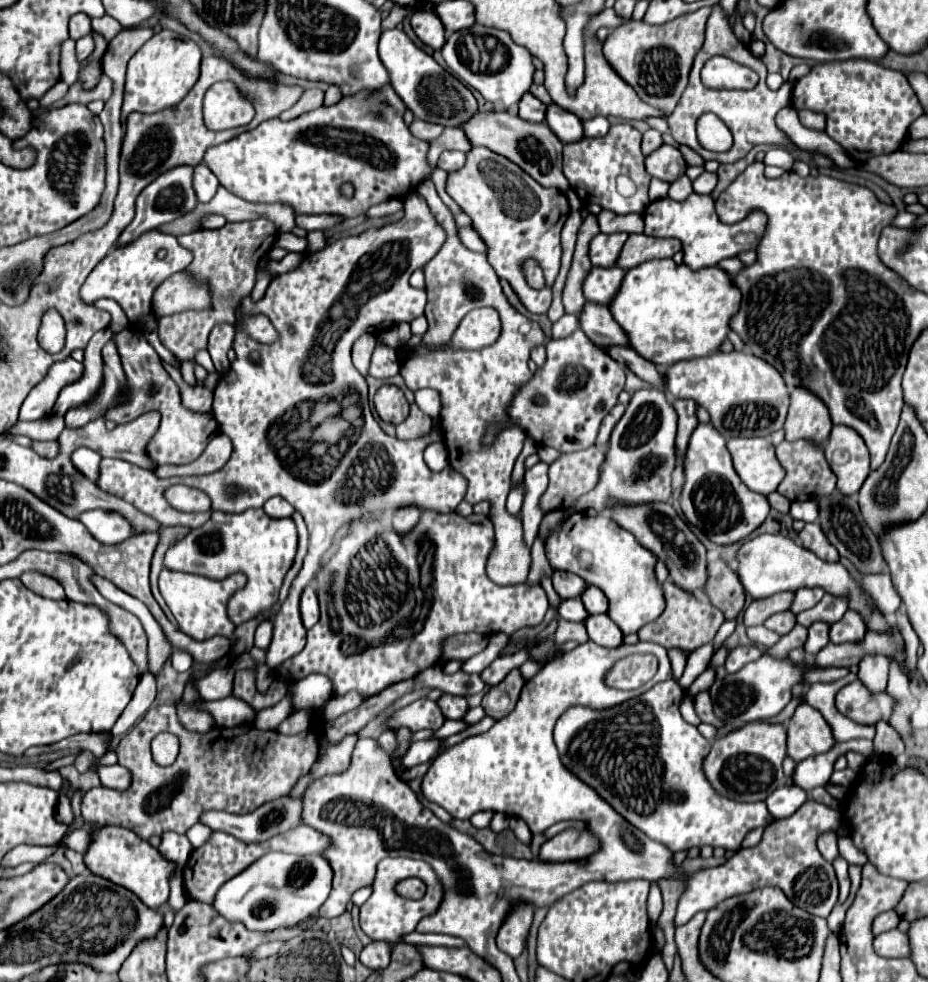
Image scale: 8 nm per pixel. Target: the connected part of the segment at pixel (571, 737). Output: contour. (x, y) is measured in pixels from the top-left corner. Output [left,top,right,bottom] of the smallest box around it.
[555,679,775,853]

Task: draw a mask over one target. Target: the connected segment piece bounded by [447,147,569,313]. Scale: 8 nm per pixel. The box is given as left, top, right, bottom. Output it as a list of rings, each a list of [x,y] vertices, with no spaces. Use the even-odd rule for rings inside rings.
[[[473,147],[467,153],[465,167],[455,171],[455,173],[449,173],[449,177],[447,177],[447,193],[473,219],[473,227],[477,229],[481,239],[485,239],[485,243],[489,245],[487,259],[489,259],[491,267],[495,269],[495,273],[511,283],[511,287],[519,295],[521,303],[531,313],[547,313],[547,309],[551,305],[551,285],[553,285],[553,281],[555,281],[555,277],[559,273],[559,265],[561,265],[561,229],[563,229],[563,225],[567,221],[567,215],[569,215],[569,201],[567,201],[565,193],[559,191],[559,189],[541,187],[531,175],[527,175],[513,161],[509,161],[503,155],[493,153],[487,147]],[[527,259],[537,261],[539,267],[543,269],[545,281],[547,281],[547,287],[543,291],[533,289],[527,283],[525,273],[523,273],[523,263]]]

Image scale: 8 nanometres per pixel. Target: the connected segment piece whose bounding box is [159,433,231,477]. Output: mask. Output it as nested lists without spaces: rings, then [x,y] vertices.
[[[223,433],[215,435],[207,449],[201,453],[199,459],[187,465],[161,465],[159,477],[173,477],[173,475],[203,475],[221,469],[227,459],[231,457],[231,439]]]

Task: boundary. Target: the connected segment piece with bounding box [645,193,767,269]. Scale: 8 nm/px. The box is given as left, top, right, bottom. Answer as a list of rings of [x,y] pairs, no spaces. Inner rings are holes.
[[[691,193],[685,201],[673,201],[671,197],[657,199],[645,209],[645,233],[653,237],[675,237],[683,243],[685,263],[693,269],[715,267],[721,259],[735,257],[743,251],[753,251],[761,243],[767,229],[767,215],[761,209],[753,209],[743,221],[725,225],[715,213],[715,201],[711,195]]]

